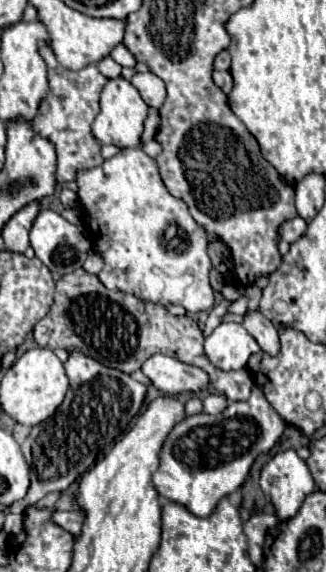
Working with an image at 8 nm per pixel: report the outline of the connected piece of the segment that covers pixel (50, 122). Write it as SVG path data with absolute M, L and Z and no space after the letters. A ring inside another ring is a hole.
M42 45L42 49L38 49L40 57L46 61L48 67L48 81L50 81L50 93L48 97L42 101L38 115L34 117L32 125L34 131L40 137L46 137L58 155L58 171L56 177L60 183L64 181L74 181L76 173L80 169L90 169L90 167L98 167L104 163L102 155L100 155L100 147L98 141L94 141L92 135L92 119L98 115L100 111L100 91L106 85L106 77L96 69L96 65L88 65L80 71L70 71L70 69L60 69L54 53L50 51L48 45Z

